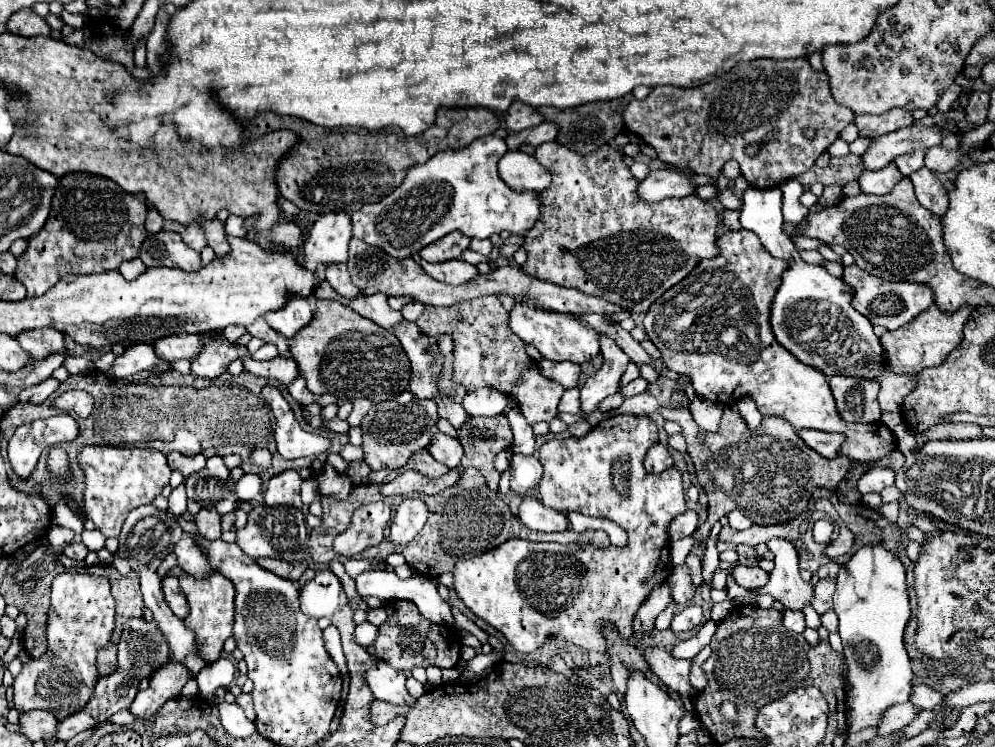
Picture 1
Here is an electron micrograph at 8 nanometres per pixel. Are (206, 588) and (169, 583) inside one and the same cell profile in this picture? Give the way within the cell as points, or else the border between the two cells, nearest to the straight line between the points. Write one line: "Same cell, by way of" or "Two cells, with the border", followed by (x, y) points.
Two cells, with the border (178, 577), (181, 589), (185, 594), (185, 599), (189, 604), (189, 612), (187, 613), (187, 616), (183, 619)

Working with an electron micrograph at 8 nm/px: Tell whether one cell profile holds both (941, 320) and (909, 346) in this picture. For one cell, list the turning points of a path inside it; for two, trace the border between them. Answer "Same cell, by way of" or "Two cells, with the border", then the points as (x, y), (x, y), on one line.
Same cell, by way of (939, 336)

